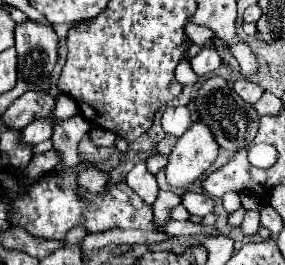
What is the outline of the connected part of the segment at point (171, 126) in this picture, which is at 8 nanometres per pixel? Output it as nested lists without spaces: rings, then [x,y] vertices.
[[[183,105],[167,107],[167,109],[163,111],[161,125],[163,125],[165,133],[171,133],[171,135],[175,135],[175,137],[181,137],[181,135],[187,131],[187,127],[191,125],[189,109],[183,107]]]

